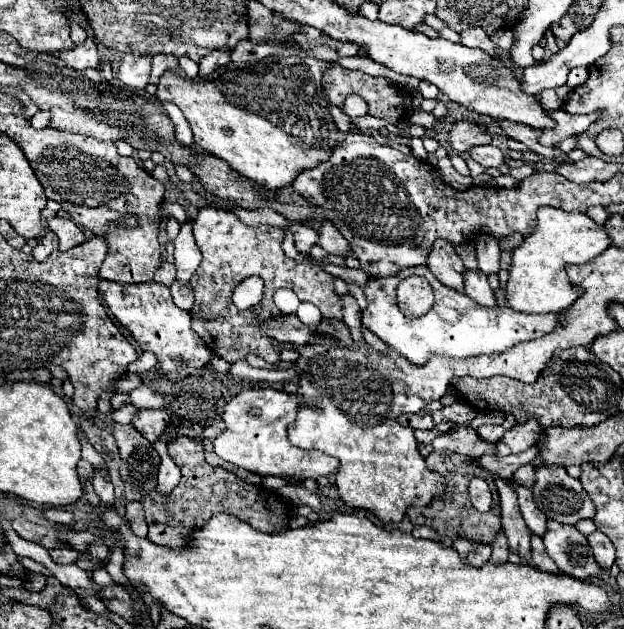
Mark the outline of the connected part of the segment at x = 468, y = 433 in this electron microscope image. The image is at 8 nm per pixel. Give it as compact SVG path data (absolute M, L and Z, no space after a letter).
M456 426L452 432L438 436L432 446L436 450L450 450L472 459L482 454L496 454L496 446L490 446L490 442L482 442L476 430L468 426Z

